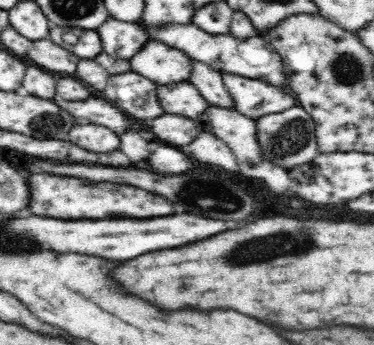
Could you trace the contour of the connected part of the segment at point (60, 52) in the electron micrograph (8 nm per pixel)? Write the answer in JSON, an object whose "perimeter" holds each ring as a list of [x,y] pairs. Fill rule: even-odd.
{"perimeter":[[[38,39],[33,41],[32,49],[27,53],[27,59],[31,59],[35,65],[39,67],[45,67],[45,69],[57,69],[57,73],[75,73],[77,69],[77,63],[81,59],[77,59],[77,55],[69,53],[63,46],[57,45],[57,43],[51,41],[51,39]]]}

